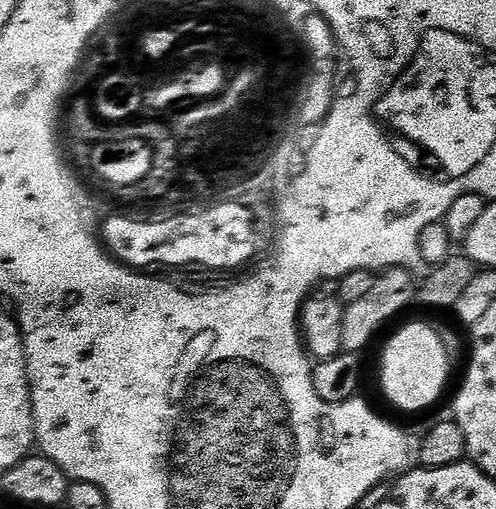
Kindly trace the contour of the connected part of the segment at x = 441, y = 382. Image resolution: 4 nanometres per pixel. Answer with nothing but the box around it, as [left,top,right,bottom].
[380,324,448,412]

